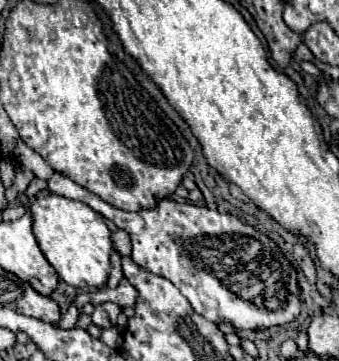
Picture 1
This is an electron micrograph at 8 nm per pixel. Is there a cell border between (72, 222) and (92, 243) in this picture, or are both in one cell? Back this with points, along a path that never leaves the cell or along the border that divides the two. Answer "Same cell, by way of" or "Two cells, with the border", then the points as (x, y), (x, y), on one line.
Same cell, by way of (85, 232)

